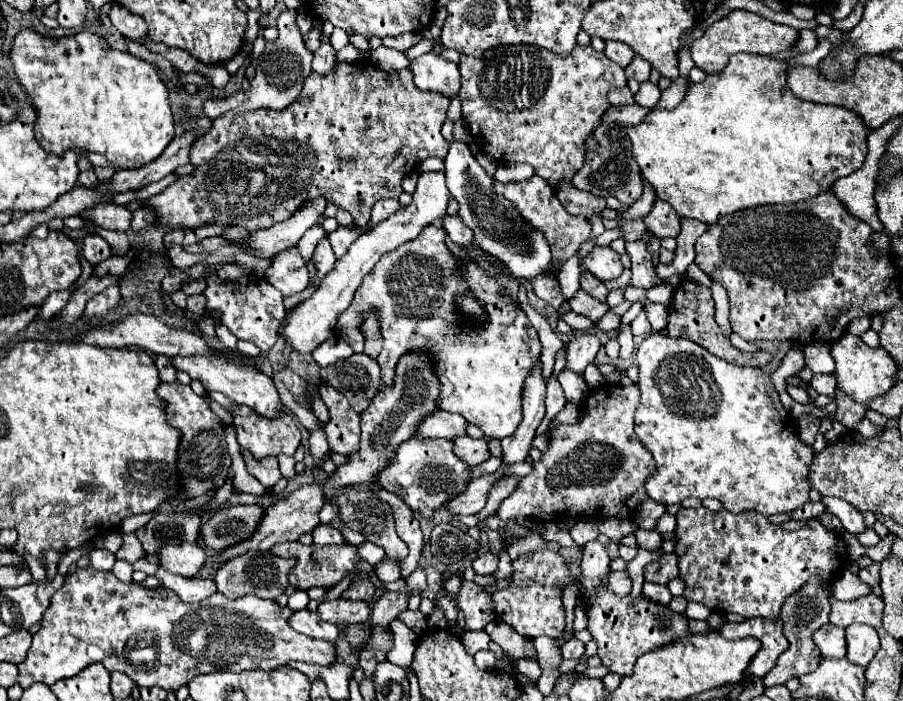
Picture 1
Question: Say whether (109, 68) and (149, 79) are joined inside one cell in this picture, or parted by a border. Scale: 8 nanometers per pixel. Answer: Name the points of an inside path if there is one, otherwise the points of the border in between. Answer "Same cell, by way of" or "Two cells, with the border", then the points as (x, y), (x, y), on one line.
Same cell, by way of (127, 88)

